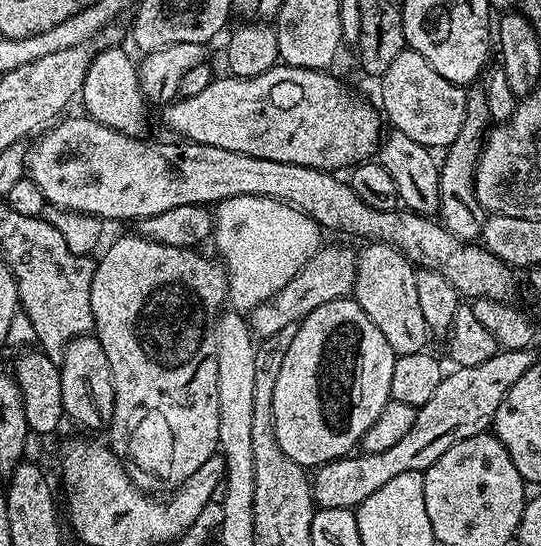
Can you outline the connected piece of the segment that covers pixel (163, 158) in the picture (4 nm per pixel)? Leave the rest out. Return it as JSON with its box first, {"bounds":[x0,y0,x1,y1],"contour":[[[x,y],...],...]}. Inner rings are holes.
{"bounds":[26,116,515,301],"contour":[[[80,116],[55,121],[45,132],[39,133],[29,143],[26,151],[26,174],[40,188],[51,207],[73,212],[75,214],[93,214],[96,218],[134,218],[141,220],[148,216],[156,216],[160,212],[168,212],[168,208],[181,206],[206,206],[228,200],[232,196],[264,196],[287,202],[300,212],[308,215],[319,227],[339,230],[342,234],[351,234],[354,238],[383,242],[396,248],[415,267],[423,270],[435,270],[452,284],[459,295],[466,294],[470,300],[491,298],[492,301],[509,299],[514,290],[515,271],[498,259],[482,244],[473,241],[462,241],[446,230],[441,221],[424,214],[415,214],[413,210],[399,208],[397,210],[377,210],[364,204],[356,192],[341,177],[333,173],[304,168],[300,164],[284,164],[276,160],[260,160],[256,156],[248,156],[244,152],[236,152],[228,148],[216,148],[203,142],[146,142],[141,137],[130,137],[114,131],[96,120]]]}

